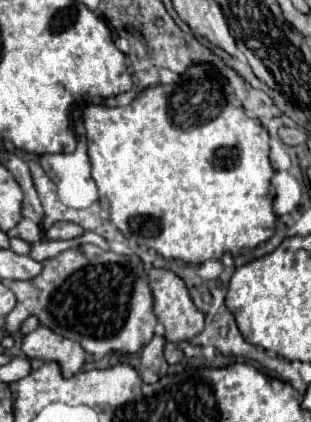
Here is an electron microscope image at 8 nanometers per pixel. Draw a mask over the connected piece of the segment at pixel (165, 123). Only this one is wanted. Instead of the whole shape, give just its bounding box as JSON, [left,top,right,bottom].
[83,64,277,264]

